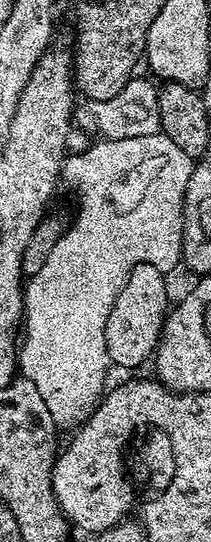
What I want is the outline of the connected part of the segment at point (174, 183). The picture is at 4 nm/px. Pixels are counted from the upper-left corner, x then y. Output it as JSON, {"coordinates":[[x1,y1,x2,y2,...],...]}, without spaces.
{"coordinates":[[159,133,146,137,126,137,124,140,110,140,101,138,100,143,85,149,81,155,69,154,64,160,62,168,62,179,66,184,76,190,76,195,80,198,80,208,76,211,76,220,72,224,67,224,66,230,61,234,60,239,50,249,46,261,42,261,42,269,38,273,27,276,23,284,24,292,24,322,22,324,22,342,18,347,18,367,23,378,34,381,34,389,38,389,38,394,42,396,42,401,46,401,46,409,50,409,50,417,56,422,57,428,72,427,79,428,81,423,86,422,92,411,105,394,106,386,104,382,108,379,108,350,106,349,106,317,110,317,110,309,114,309,114,301,118,301,118,293,122,293,122,285,126,285,128,275,138,265,154,265,154,269,165,273,171,273,182,263,182,252,184,249,184,198,186,197,186,185,190,181,190,173,194,166,194,161,170,141,170,137]]}

